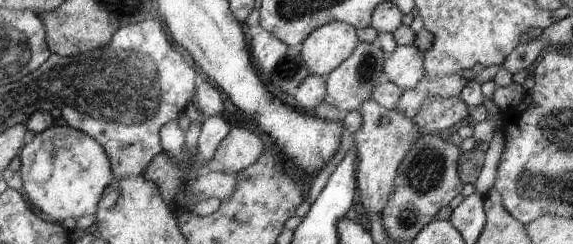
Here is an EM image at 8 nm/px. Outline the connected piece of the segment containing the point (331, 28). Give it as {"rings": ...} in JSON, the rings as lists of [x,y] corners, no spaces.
{"rings":[[[338,21],[314,29],[300,45],[300,57],[304,67],[312,71],[310,75],[324,79],[330,71],[344,63],[344,59],[348,59],[360,43],[356,31],[356,27]]]}

